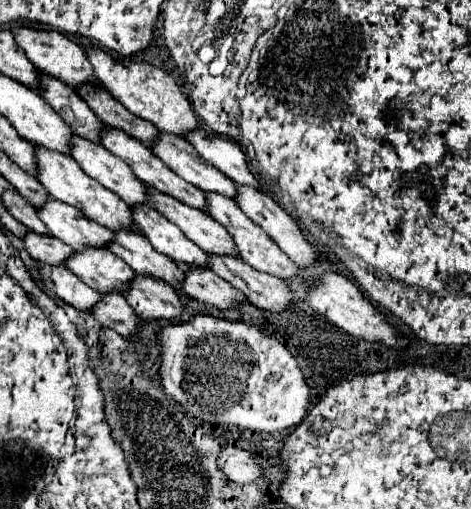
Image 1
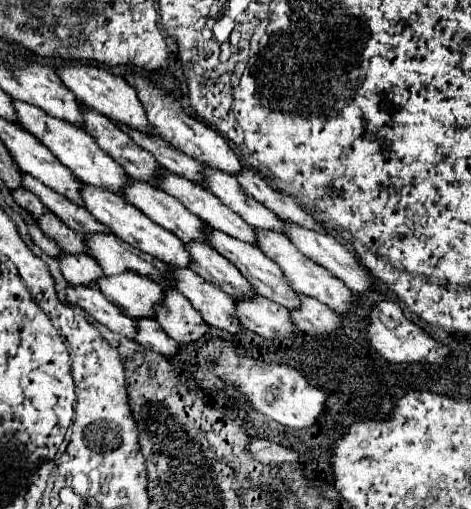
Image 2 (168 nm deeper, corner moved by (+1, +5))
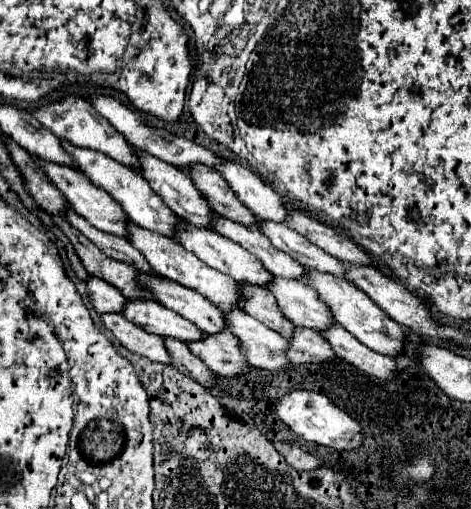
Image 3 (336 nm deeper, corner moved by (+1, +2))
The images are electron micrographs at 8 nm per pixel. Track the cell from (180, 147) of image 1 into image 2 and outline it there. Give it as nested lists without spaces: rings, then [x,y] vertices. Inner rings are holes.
[[[204,166],[204,174],[208,174],[208,190],[230,210],[242,216],[250,226],[282,232],[280,218],[250,194],[246,194],[236,178],[228,178],[228,174],[220,174],[218,170],[208,170],[208,166]]]

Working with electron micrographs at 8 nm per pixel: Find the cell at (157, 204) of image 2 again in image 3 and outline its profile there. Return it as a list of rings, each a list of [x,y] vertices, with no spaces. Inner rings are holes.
[[[184,223],[184,229],[180,229],[178,233],[178,243],[192,251],[200,261],[204,261],[208,267],[224,273],[224,275],[230,275],[234,281],[238,283],[248,283],[248,285],[256,285],[256,287],[270,287],[272,285],[272,275],[264,269],[264,265],[252,255],[248,253],[244,247],[240,247],[238,243],[230,241],[230,239],[224,239],[220,233],[216,231],[210,231],[210,229],[196,229],[194,225],[190,223]]]

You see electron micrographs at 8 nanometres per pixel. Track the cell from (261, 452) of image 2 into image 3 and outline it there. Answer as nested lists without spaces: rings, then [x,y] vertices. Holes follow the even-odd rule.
[[[276,443],[276,451],[280,455],[284,455],[284,459],[288,461],[288,465],[292,465],[294,469],[298,471],[312,471],[312,469],[318,469],[322,467],[322,461],[306,451],[302,451],[300,447],[296,445],[290,445],[290,443]]]

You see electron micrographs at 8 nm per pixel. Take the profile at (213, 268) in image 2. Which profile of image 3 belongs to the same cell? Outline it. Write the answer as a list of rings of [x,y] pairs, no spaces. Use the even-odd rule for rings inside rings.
[[[240,285],[244,293],[244,311],[252,315],[254,319],[262,321],[270,329],[278,331],[284,339],[292,339],[294,333],[294,323],[286,321],[282,309],[278,307],[274,295],[268,289],[260,289],[254,285]]]

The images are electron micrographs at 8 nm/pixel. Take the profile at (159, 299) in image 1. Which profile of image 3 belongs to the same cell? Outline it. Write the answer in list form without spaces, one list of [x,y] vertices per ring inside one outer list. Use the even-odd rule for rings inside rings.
[[[222,331],[218,335],[206,335],[202,341],[188,343],[190,351],[198,355],[216,375],[236,379],[252,371],[246,355],[240,349],[240,341],[232,331]]]

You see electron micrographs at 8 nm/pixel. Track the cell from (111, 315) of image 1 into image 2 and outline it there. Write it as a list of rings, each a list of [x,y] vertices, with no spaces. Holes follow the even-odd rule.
[[[136,318],[136,342],[162,356],[172,356],[178,344],[158,326],[154,318]]]

